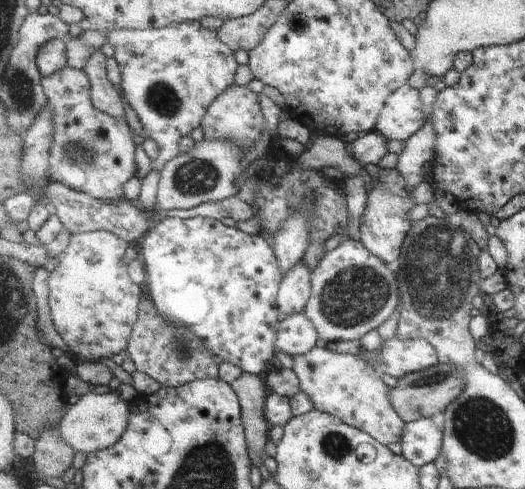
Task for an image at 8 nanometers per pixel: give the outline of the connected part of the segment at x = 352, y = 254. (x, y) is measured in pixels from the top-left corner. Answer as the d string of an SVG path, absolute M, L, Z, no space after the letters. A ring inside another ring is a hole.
M348 237L330 250L320 260L319 266L311 273L312 295L306 306L305 314L315 323L319 337L327 343L359 340L384 325L401 305L396 268L378 257L360 239Z

